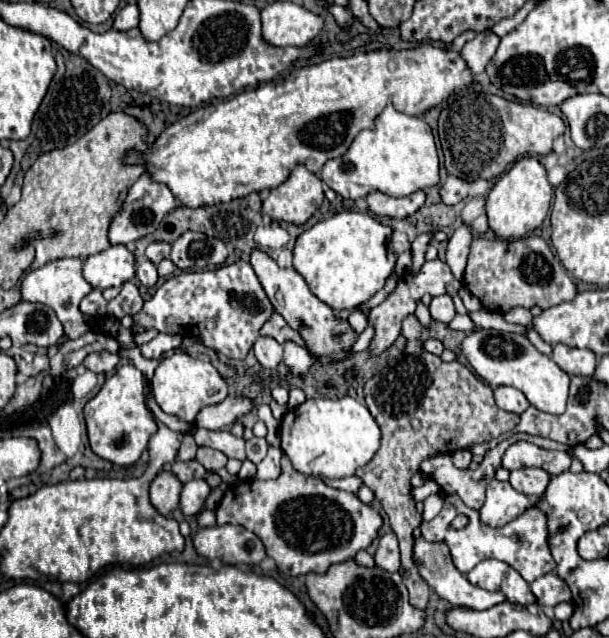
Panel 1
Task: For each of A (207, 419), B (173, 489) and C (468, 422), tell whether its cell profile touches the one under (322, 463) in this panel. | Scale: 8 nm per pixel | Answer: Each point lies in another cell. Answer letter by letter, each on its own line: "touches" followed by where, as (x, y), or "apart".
A: apart
B: apart
C: touches (380, 437)

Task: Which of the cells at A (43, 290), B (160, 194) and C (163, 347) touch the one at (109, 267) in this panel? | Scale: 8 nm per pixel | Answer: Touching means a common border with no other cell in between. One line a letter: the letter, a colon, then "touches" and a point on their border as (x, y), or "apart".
A: touches (84, 276)
B: touches (117, 244)
C: apart

